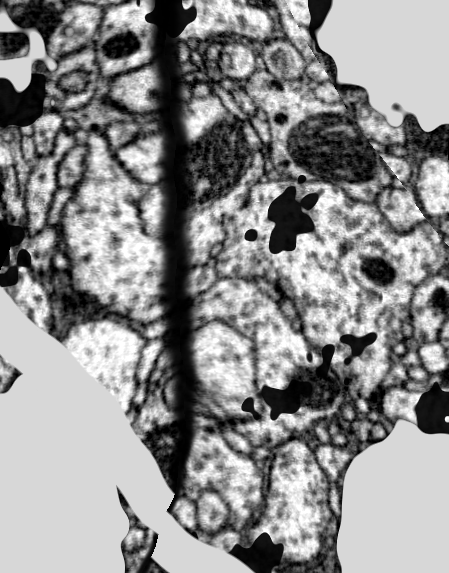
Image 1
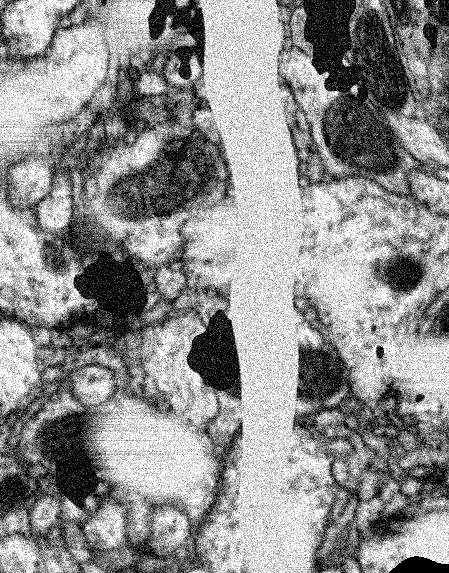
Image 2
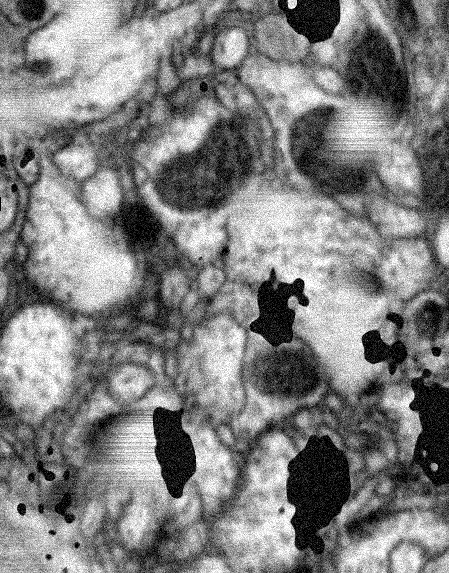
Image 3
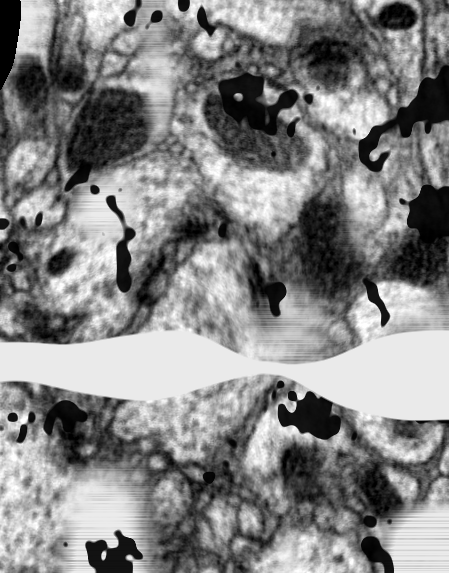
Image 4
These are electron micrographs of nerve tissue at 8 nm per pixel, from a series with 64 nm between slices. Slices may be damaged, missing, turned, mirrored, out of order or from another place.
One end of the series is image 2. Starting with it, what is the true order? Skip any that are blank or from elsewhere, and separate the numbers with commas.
2, 3, 1, 4

